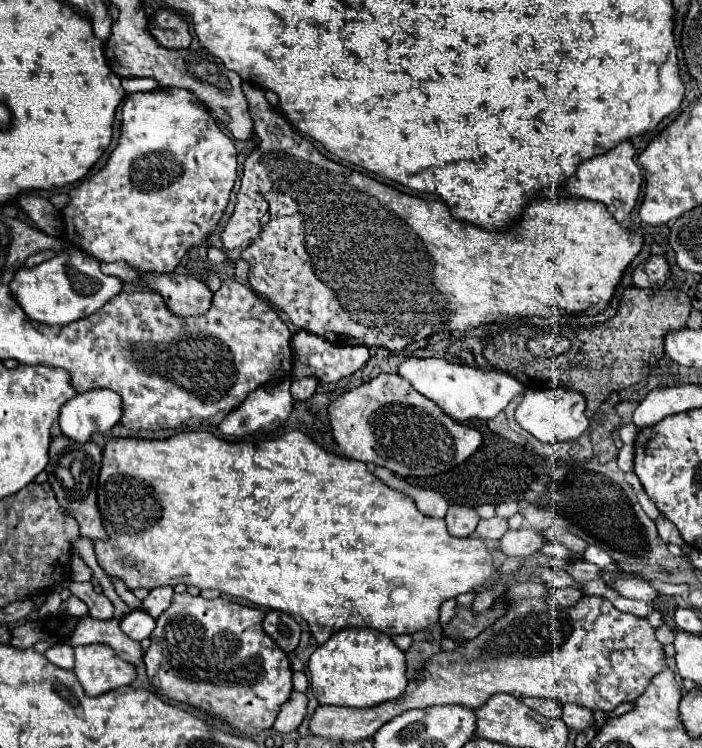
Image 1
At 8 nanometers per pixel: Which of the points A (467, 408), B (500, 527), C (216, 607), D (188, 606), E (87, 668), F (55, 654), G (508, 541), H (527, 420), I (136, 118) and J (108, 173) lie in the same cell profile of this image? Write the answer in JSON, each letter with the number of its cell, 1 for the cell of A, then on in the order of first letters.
{"A":1,"B":2,"C":3,"D":3,"E":4,"F":5,"G":6,"H":7,"I":8,"J":8}

